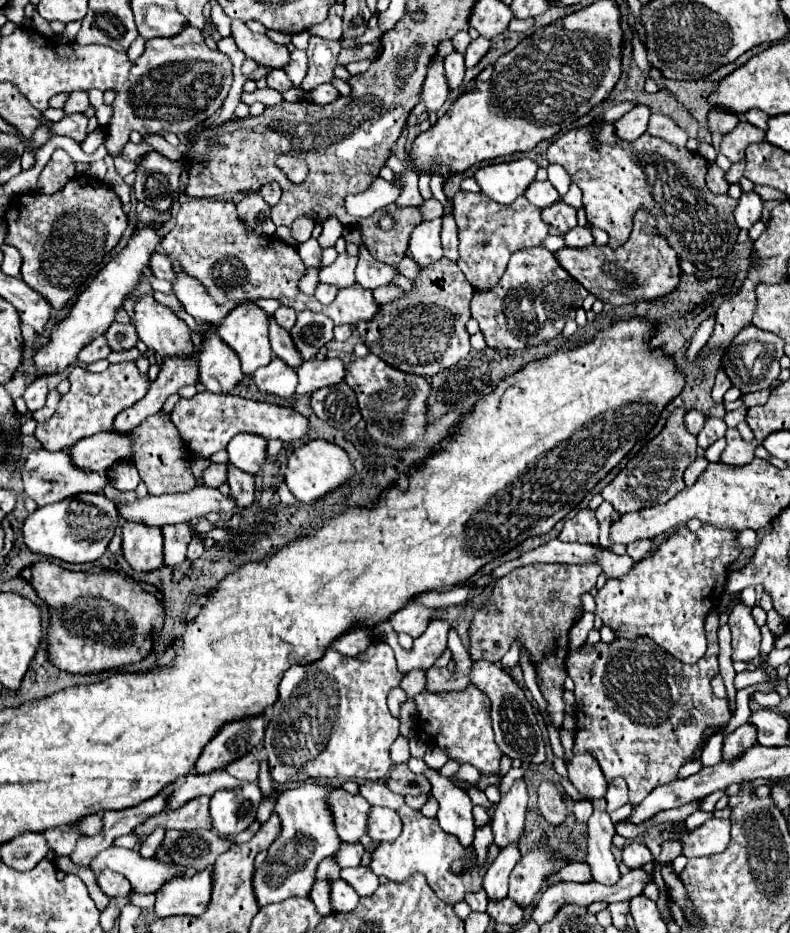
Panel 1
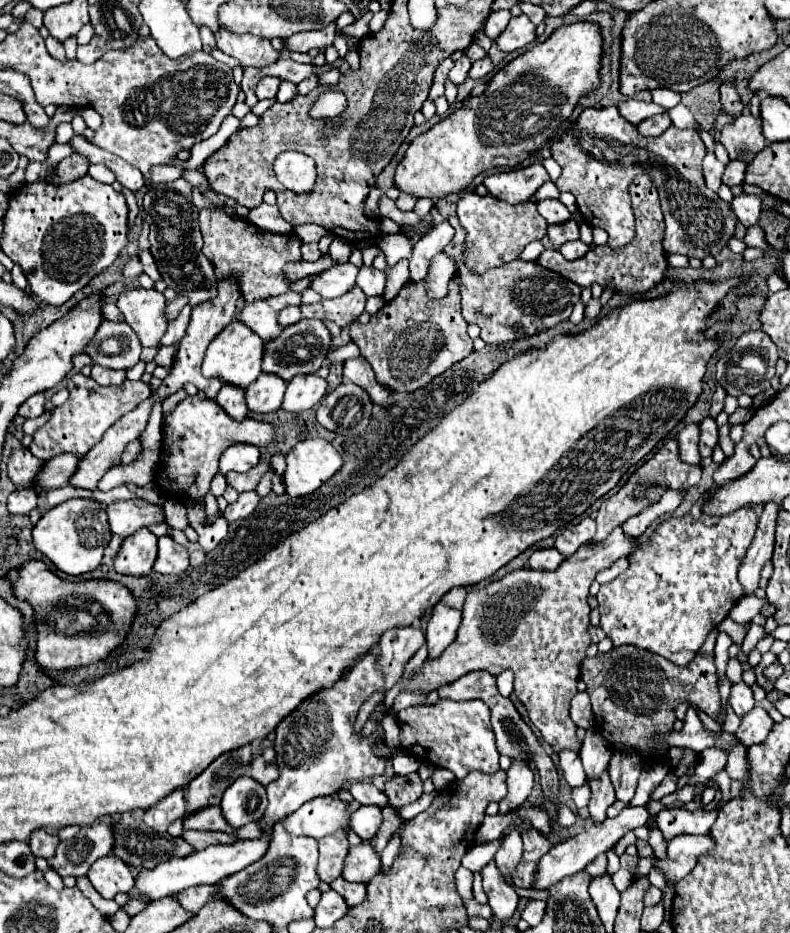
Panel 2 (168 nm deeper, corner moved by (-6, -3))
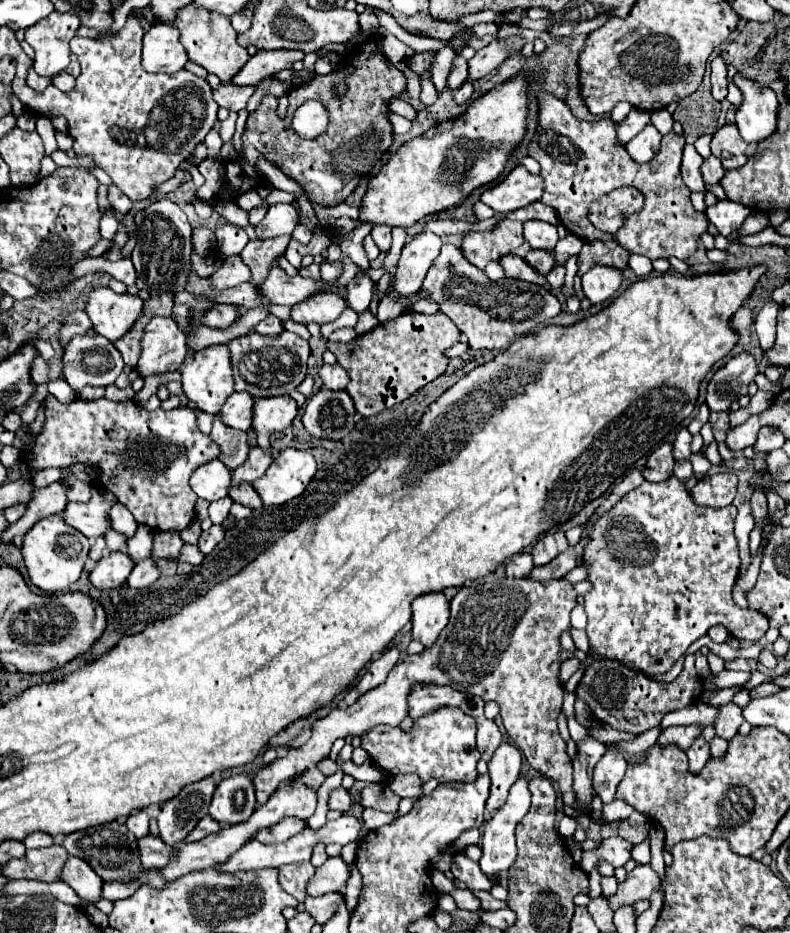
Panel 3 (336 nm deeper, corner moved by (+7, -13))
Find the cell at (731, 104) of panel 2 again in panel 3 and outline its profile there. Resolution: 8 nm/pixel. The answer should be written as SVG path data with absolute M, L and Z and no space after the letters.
M717 56L711 62L711 88L713 88L713 98L723 102L727 96L727 64L723 56Z

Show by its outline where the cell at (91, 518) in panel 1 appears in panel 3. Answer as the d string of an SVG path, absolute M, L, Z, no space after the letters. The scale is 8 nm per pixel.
M47 516L39 520L25 534L21 548L31 582L49 594L65 592L81 576L83 564L87 560L87 552L89 552L89 540L75 528L67 526L61 516Z

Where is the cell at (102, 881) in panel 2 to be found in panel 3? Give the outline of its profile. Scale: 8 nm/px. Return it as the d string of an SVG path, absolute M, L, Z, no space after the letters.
M69 856L69 862L65 862L65 870L61 872L61 880L65 880L79 894L79 898L91 902L97 902L101 898L103 880L85 860L77 856Z

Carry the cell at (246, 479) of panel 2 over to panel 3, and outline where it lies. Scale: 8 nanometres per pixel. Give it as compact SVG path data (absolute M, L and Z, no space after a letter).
M253 446L249 450L249 458L245 460L245 464L237 470L233 470L233 484L241 484L241 482L253 482L257 478L261 478L265 474L265 470L271 466L273 462L273 452L271 450L261 450L259 446Z

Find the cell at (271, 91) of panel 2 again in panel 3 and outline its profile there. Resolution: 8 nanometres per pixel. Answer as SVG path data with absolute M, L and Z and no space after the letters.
M223 82L219 88L213 88L213 100L221 108L229 108L233 112L239 112L241 108L245 108L245 104L253 96L253 92L255 92L253 86L235 86L231 82L227 82L227 84Z

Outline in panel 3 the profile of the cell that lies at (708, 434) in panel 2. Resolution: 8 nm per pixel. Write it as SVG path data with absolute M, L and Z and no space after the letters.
M683 428L677 434L677 438L673 442L673 456L675 456L675 460L687 460L691 456L691 434L687 428Z

